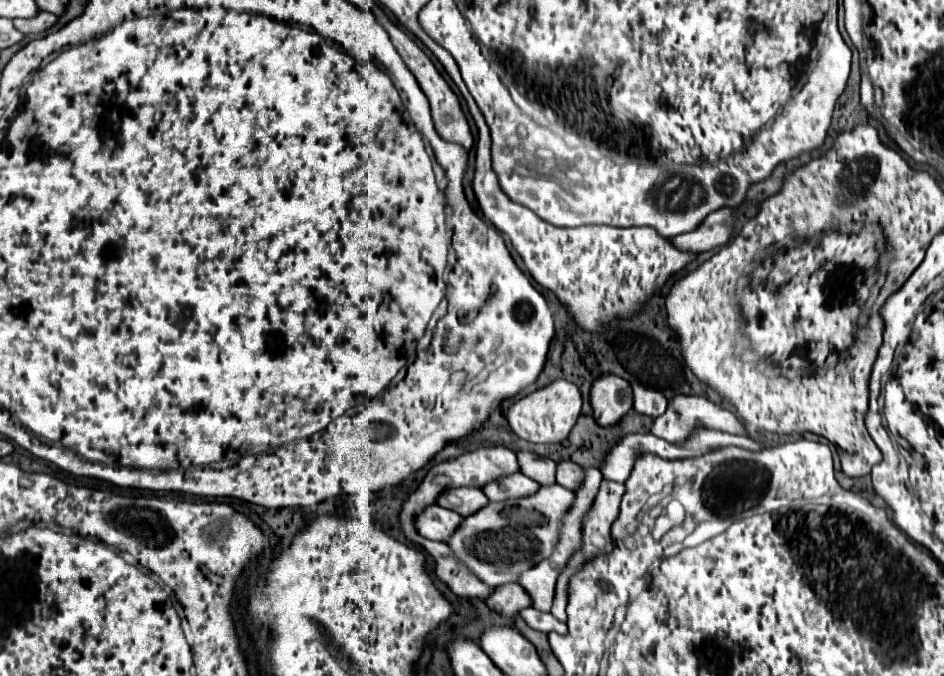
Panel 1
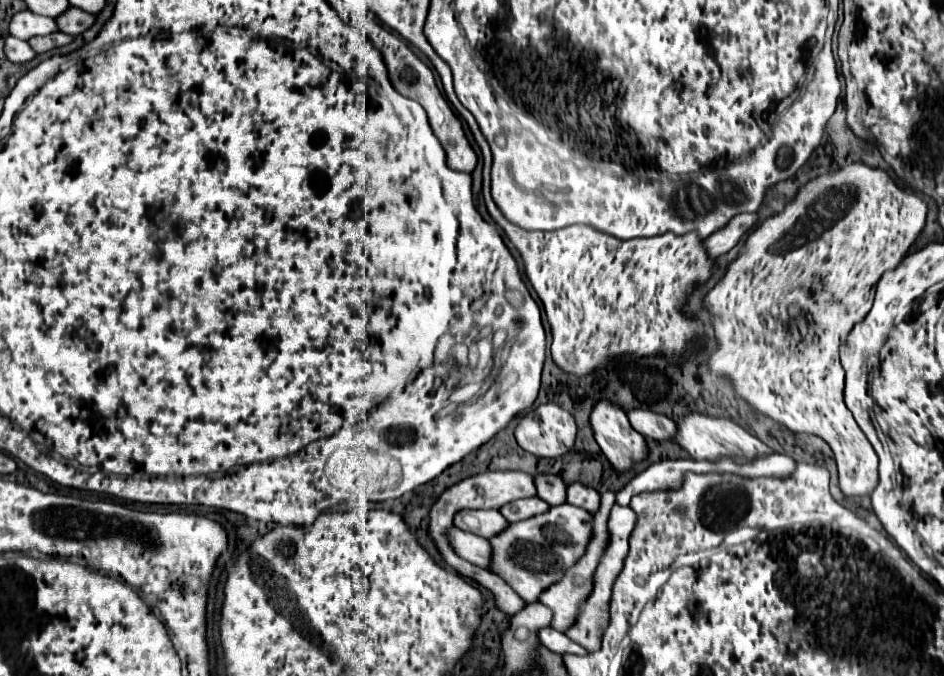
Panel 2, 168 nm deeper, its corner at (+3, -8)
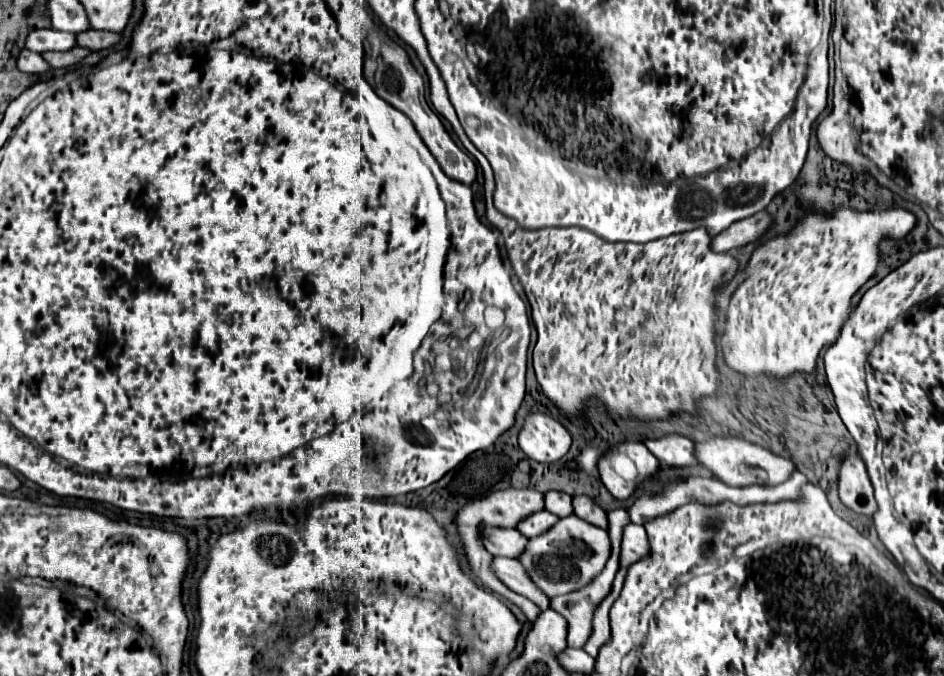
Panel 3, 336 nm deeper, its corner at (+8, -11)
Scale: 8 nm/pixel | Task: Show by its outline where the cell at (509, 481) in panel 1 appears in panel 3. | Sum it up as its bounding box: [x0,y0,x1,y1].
[516,510,558,538]

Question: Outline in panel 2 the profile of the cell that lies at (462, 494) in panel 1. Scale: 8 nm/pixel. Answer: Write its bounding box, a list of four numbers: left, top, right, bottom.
[455,511,509,539]

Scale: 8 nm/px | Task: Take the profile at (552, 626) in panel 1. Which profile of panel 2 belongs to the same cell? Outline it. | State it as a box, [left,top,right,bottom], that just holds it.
[539,627,587,655]

